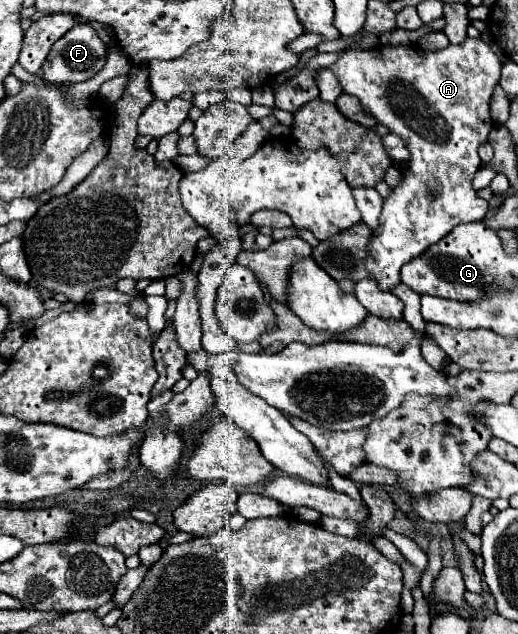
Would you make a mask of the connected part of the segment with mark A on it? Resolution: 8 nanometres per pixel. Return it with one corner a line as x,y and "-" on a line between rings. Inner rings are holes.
466,38
466,40
464,40
462,44
458,44
458,46
452,46
452,44
450,44
450,46
444,48
444,50
422,52
422,54
420,54
420,48
412,48
412,46
382,46
382,48
374,48
374,50
346,52
346,54
342,54
342,56
340,56
332,66
328,66
328,68
340,78
340,84
342,84
342,88
344,88
346,94
356,96
356,98
362,102
362,106
364,106
380,124
388,126
390,132
394,132
394,134
398,134
398,136
402,136
402,138
406,140
408,150
410,150
410,154
412,154
410,162
406,164
402,182
392,190
392,194
390,194
392,198
386,198
386,200
384,200
384,208
382,208
382,216
380,216
380,226
378,226
378,230
372,234
372,240
370,240
370,256
368,256
368,262
366,262
366,270
370,270
370,274
374,276
376,284
378,284
382,290
390,290
392,286
396,286
396,284
400,282
400,268
402,268
406,262
410,262
412,258
420,256
428,246
432,246
432,244
436,244
438,240
442,240
454,226
482,220
482,218
486,216
486,212
498,210
498,208
502,206
502,196
494,194
492,200
490,200
490,204
488,204
486,200
478,198
476,192
472,190
472,178
474,178
474,174
478,172
478,166
480,166
478,146
488,140
488,134
493,128
493,121
488,104
490,104
490,98
492,98
492,90
494,90
494,86
496,86
498,80
500,80
500,60
498,60
498,56
492,52
492,48
490,48
484,40
480,40
480,38

